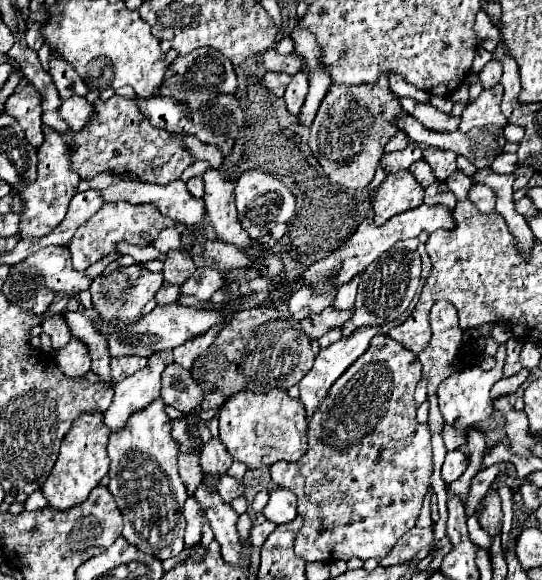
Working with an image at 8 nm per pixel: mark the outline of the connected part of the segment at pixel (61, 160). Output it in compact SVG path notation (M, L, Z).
M50 127L44 129L44 143L38 147L38 171L36 171L36 181L26 183L24 189L18 193L24 209L20 213L20 225L18 225L18 237L20 239L34 239L48 235L52 229L56 229L62 219L66 217L68 203L72 201L76 189L78 189L80 177L76 171L68 167L68 151L66 145L62 143L58 131L50 131Z

